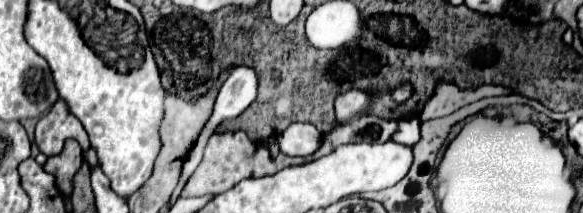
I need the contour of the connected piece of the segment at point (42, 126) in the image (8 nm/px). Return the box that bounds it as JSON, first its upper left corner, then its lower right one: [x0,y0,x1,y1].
[36,100,90,156]

